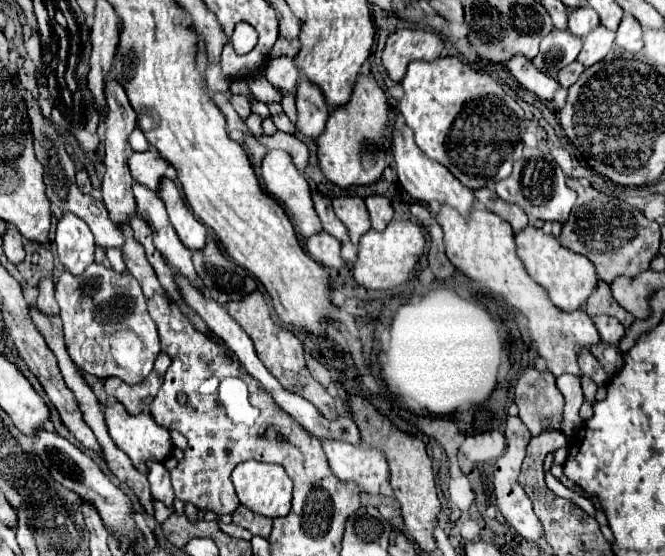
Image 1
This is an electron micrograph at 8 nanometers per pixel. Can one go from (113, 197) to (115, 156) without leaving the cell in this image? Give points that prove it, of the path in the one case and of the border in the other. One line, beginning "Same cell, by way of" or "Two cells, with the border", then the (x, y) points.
Same cell, by way of (115, 183), (111, 159)

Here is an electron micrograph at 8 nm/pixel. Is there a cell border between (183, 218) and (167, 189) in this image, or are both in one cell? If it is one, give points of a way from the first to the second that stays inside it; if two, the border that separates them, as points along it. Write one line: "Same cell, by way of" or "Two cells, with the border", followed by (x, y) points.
Same cell, by way of (170, 206)

